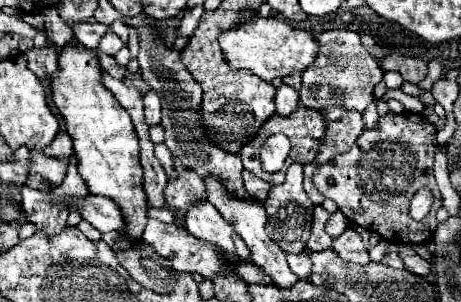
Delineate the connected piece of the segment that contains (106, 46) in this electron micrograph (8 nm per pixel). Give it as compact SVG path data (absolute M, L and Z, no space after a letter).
M107 33L103 39L101 39L101 43L99 43L99 51L103 51L103 53L107 53L107 55L115 55L121 47L125 47L123 45L123 41L115 35L115 33Z

